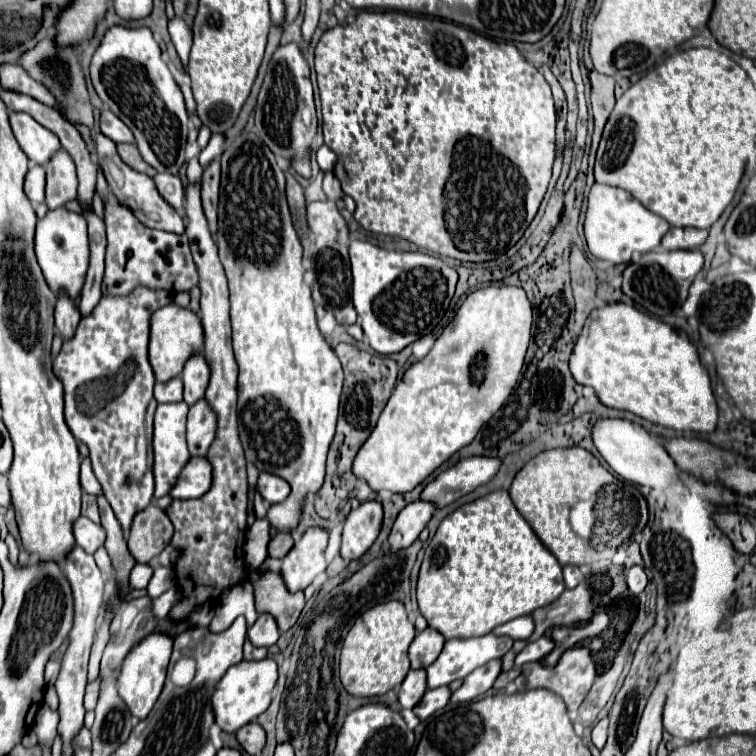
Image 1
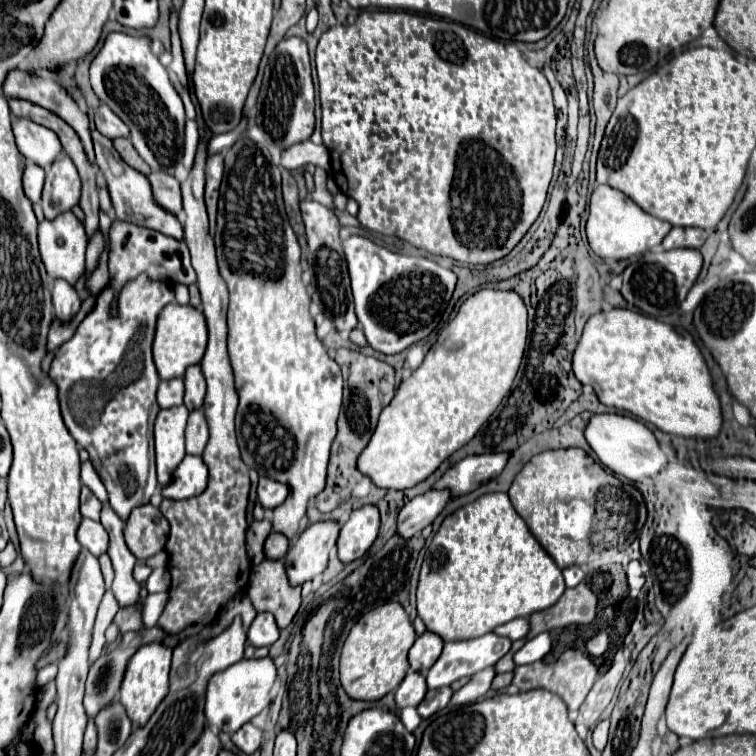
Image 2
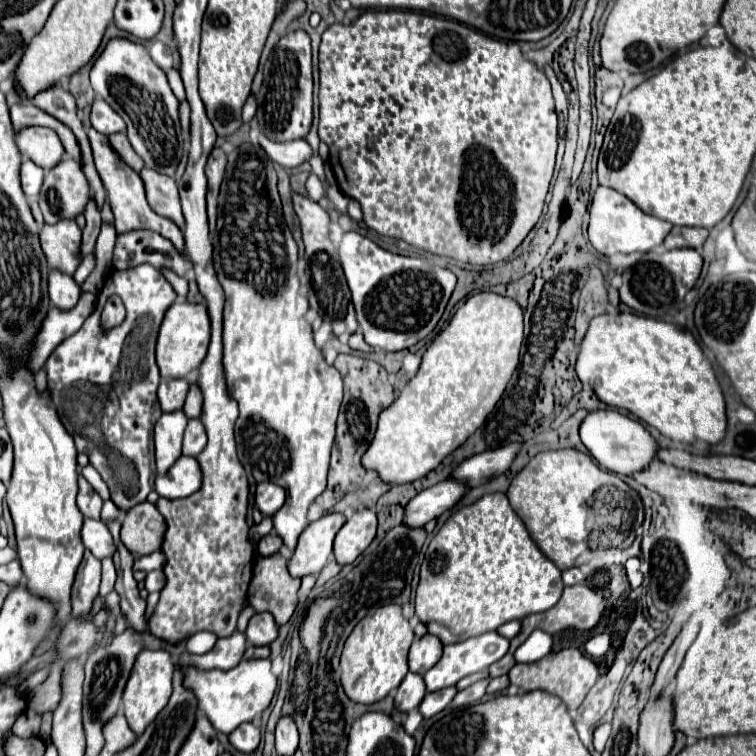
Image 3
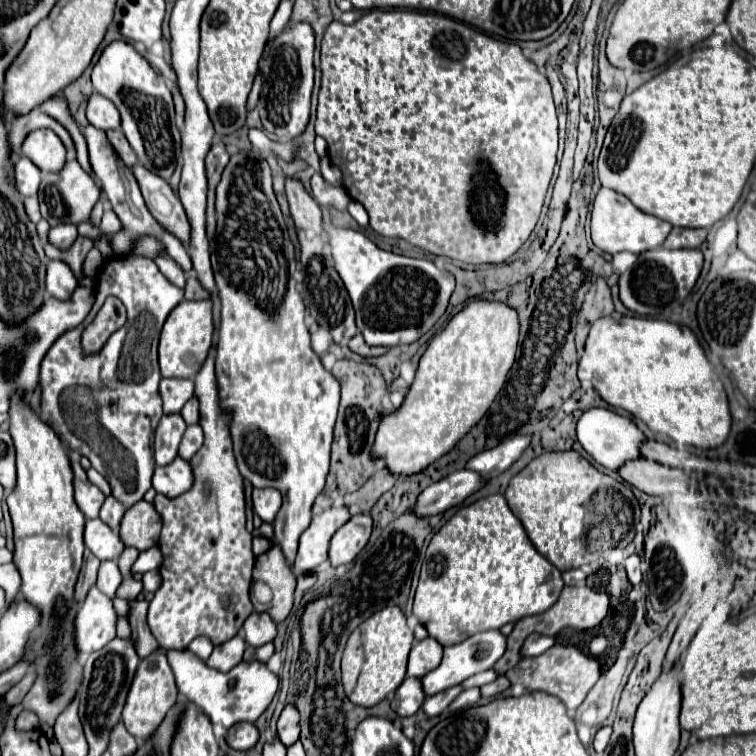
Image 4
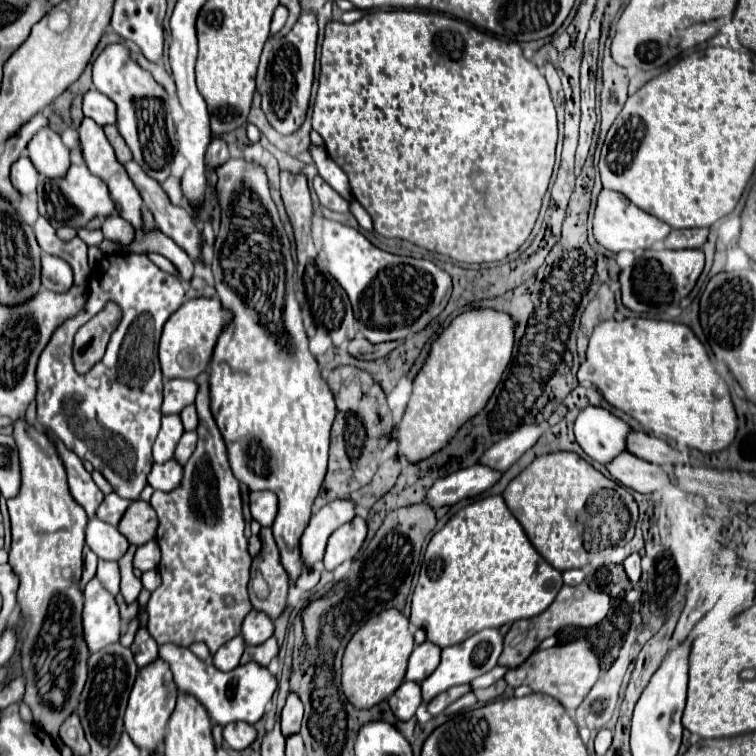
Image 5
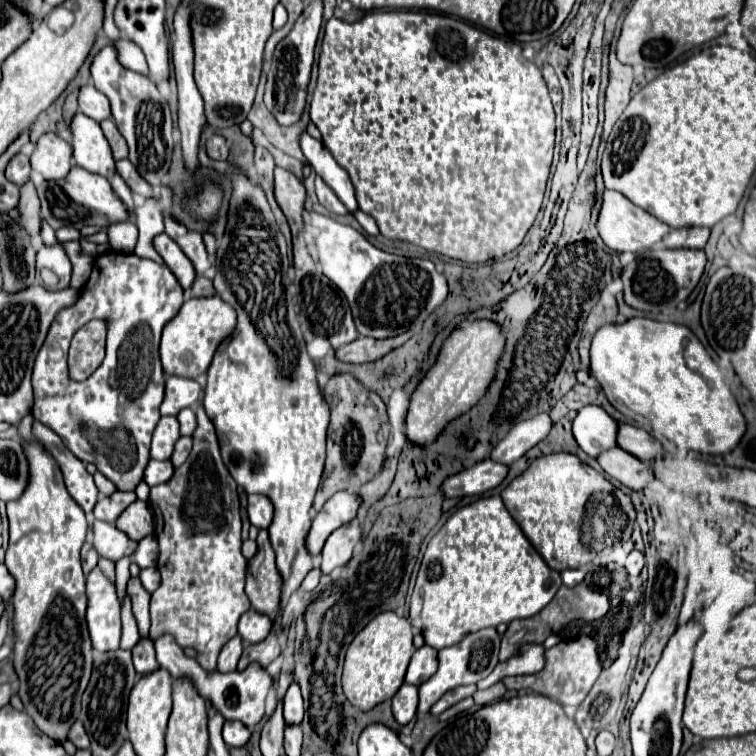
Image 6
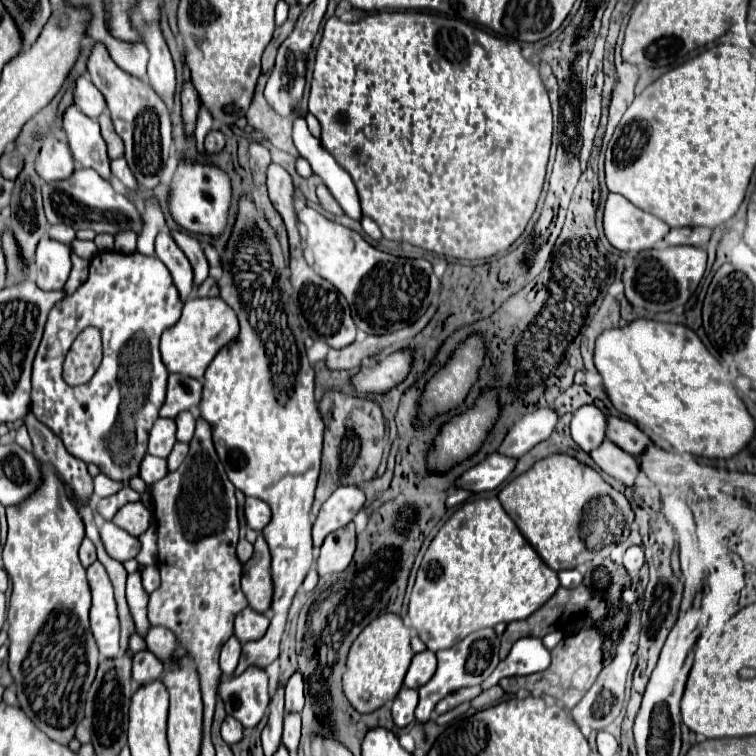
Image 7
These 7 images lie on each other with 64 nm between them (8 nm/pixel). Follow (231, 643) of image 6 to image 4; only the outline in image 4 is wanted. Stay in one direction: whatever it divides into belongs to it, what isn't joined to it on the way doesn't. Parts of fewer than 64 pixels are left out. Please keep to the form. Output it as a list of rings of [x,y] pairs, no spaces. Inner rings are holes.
[[[234,636],[228,642],[222,642],[214,648],[214,652],[210,654],[210,658],[206,660],[206,666],[212,666],[216,670],[230,670],[232,666],[236,666],[242,660],[246,642],[242,636]]]

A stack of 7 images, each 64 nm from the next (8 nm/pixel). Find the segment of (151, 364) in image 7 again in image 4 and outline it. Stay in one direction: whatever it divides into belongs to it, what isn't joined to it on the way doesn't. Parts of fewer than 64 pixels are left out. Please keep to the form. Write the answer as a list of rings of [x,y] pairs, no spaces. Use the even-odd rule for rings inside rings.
[[[114,256],[98,272],[96,300],[84,324],[60,336],[42,360],[42,418],[56,428],[72,450],[78,450],[78,454],[92,462],[92,468],[108,480],[112,496],[126,508],[140,502],[152,488],[152,436],[162,416],[162,400],[158,394],[162,376],[156,348],[162,324],[182,296],[184,292],[170,284],[152,260],[140,256],[122,260],[122,256]],[[108,296],[124,302],[128,320],[98,352],[86,354],[82,348],[82,332]]]

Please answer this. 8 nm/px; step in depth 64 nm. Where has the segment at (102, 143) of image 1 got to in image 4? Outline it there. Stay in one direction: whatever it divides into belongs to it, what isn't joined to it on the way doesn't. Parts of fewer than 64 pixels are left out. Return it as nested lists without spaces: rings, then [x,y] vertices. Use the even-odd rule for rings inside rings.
[[[86,126],[86,128],[84,128],[84,136],[86,136],[86,142],[88,142],[88,154],[90,154],[92,170],[94,170],[96,178],[100,180],[100,184],[102,184],[102,188],[104,188],[104,192],[106,192],[110,204],[112,204],[112,210],[116,212],[118,220],[122,222],[122,228],[112,236],[112,248],[114,248],[114,252],[116,252],[116,254],[126,252],[126,248],[132,246],[132,240],[136,240],[136,236],[140,236],[140,234],[156,236],[156,238],[164,244],[166,252],[172,256],[172,260],[174,260],[176,264],[180,264],[182,270],[188,272],[188,270],[192,268],[192,262],[190,262],[190,256],[188,256],[188,252],[186,252],[186,246],[184,246],[172,232],[168,232],[162,224],[158,224],[156,218],[152,218],[150,210],[146,208],[146,202],[144,202],[144,198],[142,198],[142,192],[140,192],[140,188],[138,188],[138,182],[136,182],[132,170],[116,156],[114,148],[108,144],[106,134],[100,132],[98,128]]]

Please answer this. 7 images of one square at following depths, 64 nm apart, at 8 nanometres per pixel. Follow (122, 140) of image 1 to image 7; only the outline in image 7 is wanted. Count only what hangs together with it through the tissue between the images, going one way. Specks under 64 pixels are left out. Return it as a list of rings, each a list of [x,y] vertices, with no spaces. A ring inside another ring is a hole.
[[[88,76],[78,78],[76,90],[74,90],[74,104],[90,118],[98,118],[106,110],[106,100],[100,94],[100,90],[90,82]]]

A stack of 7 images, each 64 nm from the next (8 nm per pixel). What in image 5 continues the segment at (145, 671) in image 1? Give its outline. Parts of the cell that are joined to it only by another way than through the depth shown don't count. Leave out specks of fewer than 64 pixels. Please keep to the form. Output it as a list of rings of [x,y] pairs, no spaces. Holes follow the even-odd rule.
[[[156,658],[148,666],[140,668],[138,678],[136,678],[132,692],[130,692],[128,706],[126,706],[124,730],[132,736],[132,740],[138,744],[138,748],[142,752],[154,752],[164,742],[166,722],[168,722],[170,714],[174,712],[176,696],[178,696],[178,690],[176,690],[176,684],[172,680],[172,672],[162,658]]]

